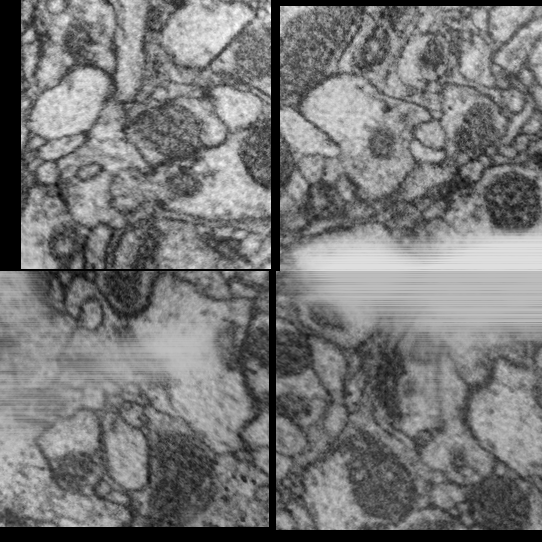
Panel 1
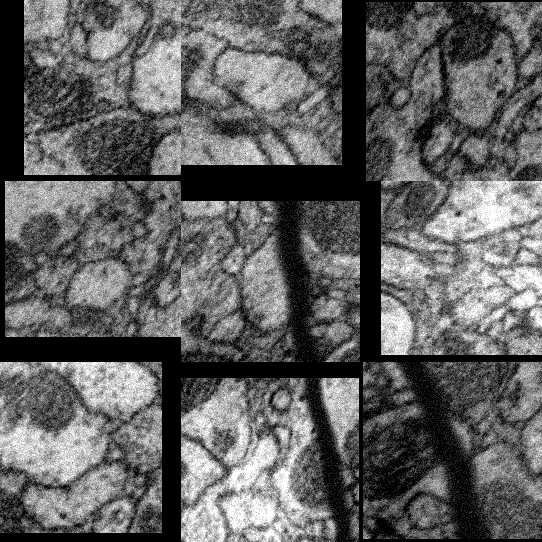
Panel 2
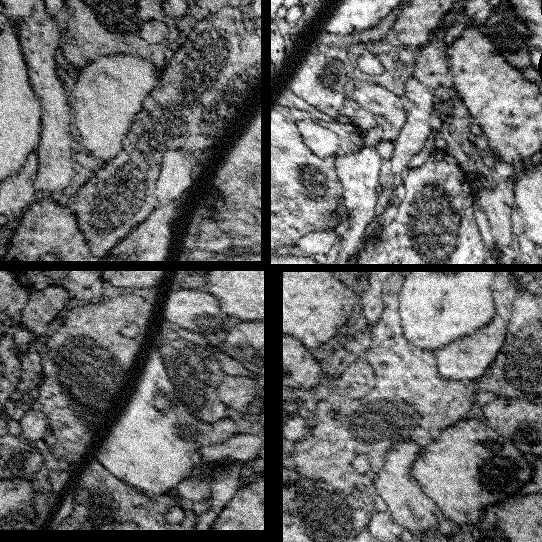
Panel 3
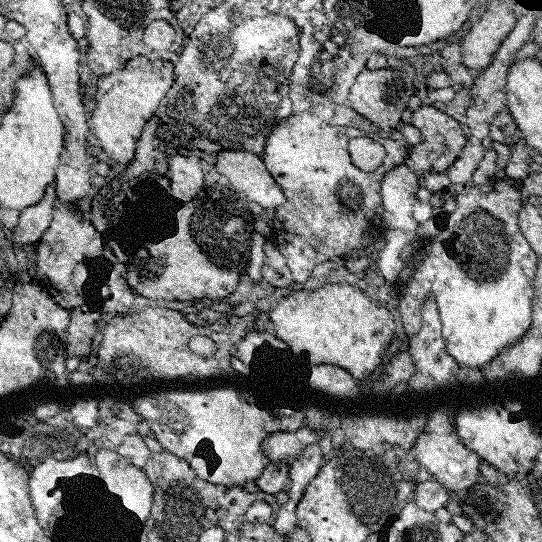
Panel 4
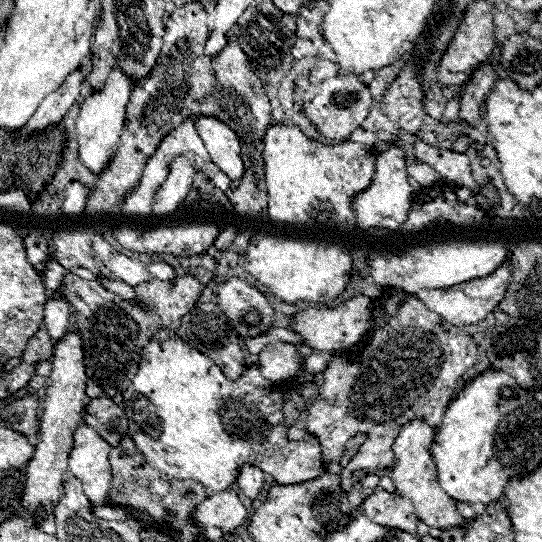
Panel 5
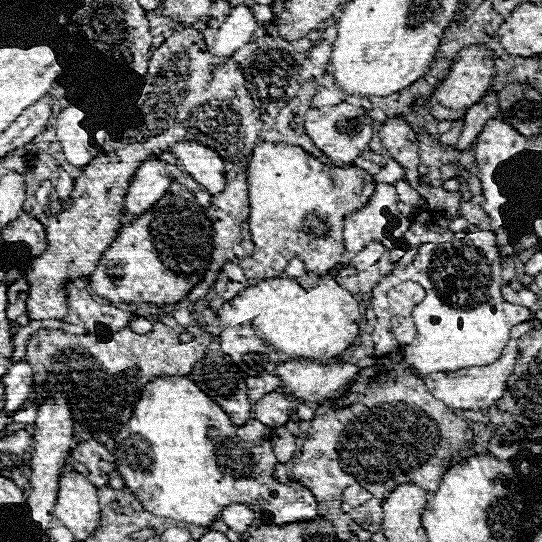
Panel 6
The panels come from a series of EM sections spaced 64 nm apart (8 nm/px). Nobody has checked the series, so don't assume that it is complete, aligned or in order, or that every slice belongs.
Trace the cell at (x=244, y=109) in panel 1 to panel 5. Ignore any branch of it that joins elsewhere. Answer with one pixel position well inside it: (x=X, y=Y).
(x=182, y=176)

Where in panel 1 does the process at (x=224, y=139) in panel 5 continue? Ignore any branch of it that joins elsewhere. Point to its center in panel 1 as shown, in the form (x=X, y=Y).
(x=304, y=140)

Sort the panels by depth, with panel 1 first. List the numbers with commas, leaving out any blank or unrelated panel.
1, 4, 3, 2, 6, 5

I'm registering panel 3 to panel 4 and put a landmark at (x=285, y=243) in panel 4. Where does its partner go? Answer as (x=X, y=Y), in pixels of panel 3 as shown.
(x=222, y=211)

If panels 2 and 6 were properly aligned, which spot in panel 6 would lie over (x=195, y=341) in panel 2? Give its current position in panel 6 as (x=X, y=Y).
(x=221, y=244)

